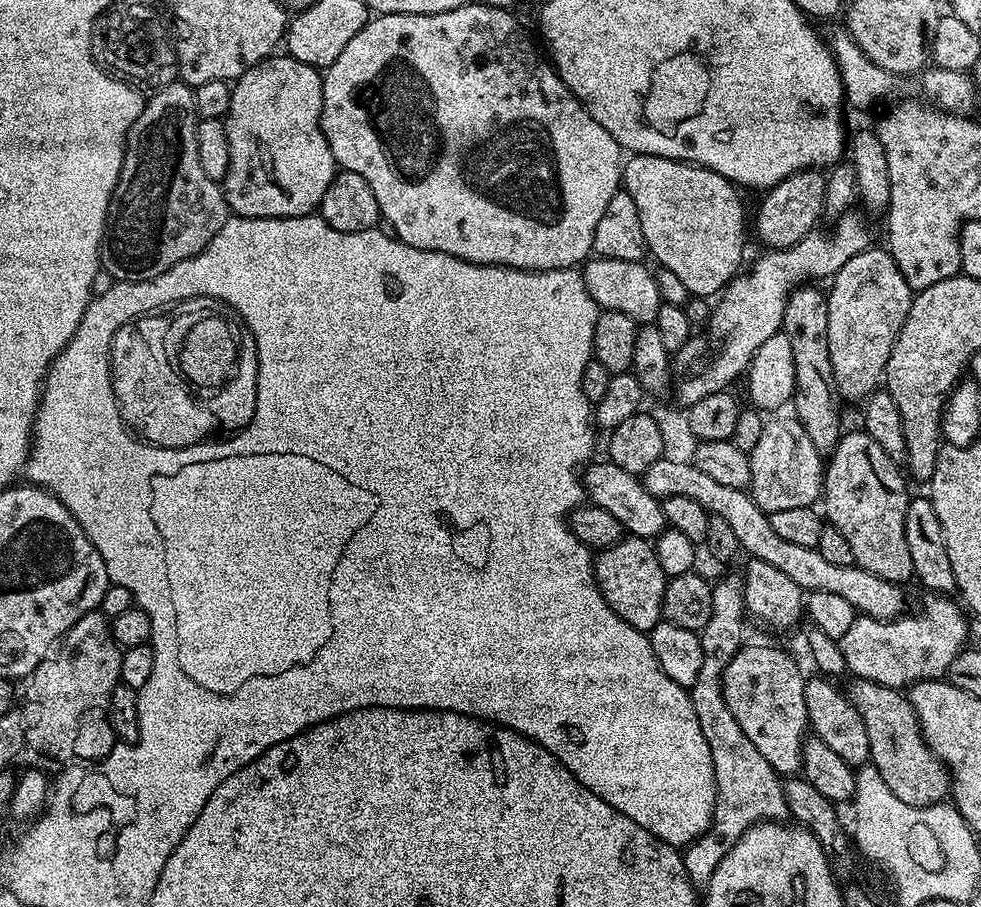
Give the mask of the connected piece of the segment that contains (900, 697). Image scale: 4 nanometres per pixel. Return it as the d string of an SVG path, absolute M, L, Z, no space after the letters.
M855 678L849 681L846 695L854 710L862 714L866 735L870 738L868 759L878 774L882 774L882 782L886 782L890 794L915 808L945 803L950 796L948 769L925 742L920 719L914 714L907 695L901 689L882 686L878 682Z

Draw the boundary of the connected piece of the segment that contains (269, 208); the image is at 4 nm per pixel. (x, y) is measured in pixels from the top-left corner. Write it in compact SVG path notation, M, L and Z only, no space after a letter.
M273 54L256 64L232 84L232 101L226 117L230 166L222 187L224 200L237 216L282 218L310 216L319 209L326 186L336 177L338 165L320 128L324 78L317 69L287 54Z

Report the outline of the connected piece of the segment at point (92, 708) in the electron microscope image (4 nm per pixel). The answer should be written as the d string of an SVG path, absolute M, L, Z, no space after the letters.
M97 610L88 612L52 646L35 670L28 684L28 701L22 705L24 714L24 742L29 749L45 752L52 760L64 762L95 762L112 753L118 741L108 724L108 703L110 694L120 683L121 647L112 636L109 617Z

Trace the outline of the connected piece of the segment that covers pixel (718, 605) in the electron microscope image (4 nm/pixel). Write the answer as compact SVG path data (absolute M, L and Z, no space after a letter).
M739 579L720 580L712 584L712 605L710 606L710 622L699 633L702 654L702 668L697 680L690 687L694 714L698 714L698 726L702 726L702 738L706 738L706 746L712 751L714 762L714 782L716 797L714 798L714 814L707 830L693 844L683 849L684 865L693 885L707 885L714 870L722 858L750 830L761 822L780 822L789 815L784 797L784 785L781 777L762 758L762 753L754 747L754 742L742 734L742 726L730 714L730 706L726 706L726 698L720 683L724 677L726 666L734 654L746 643L744 637L744 586Z

